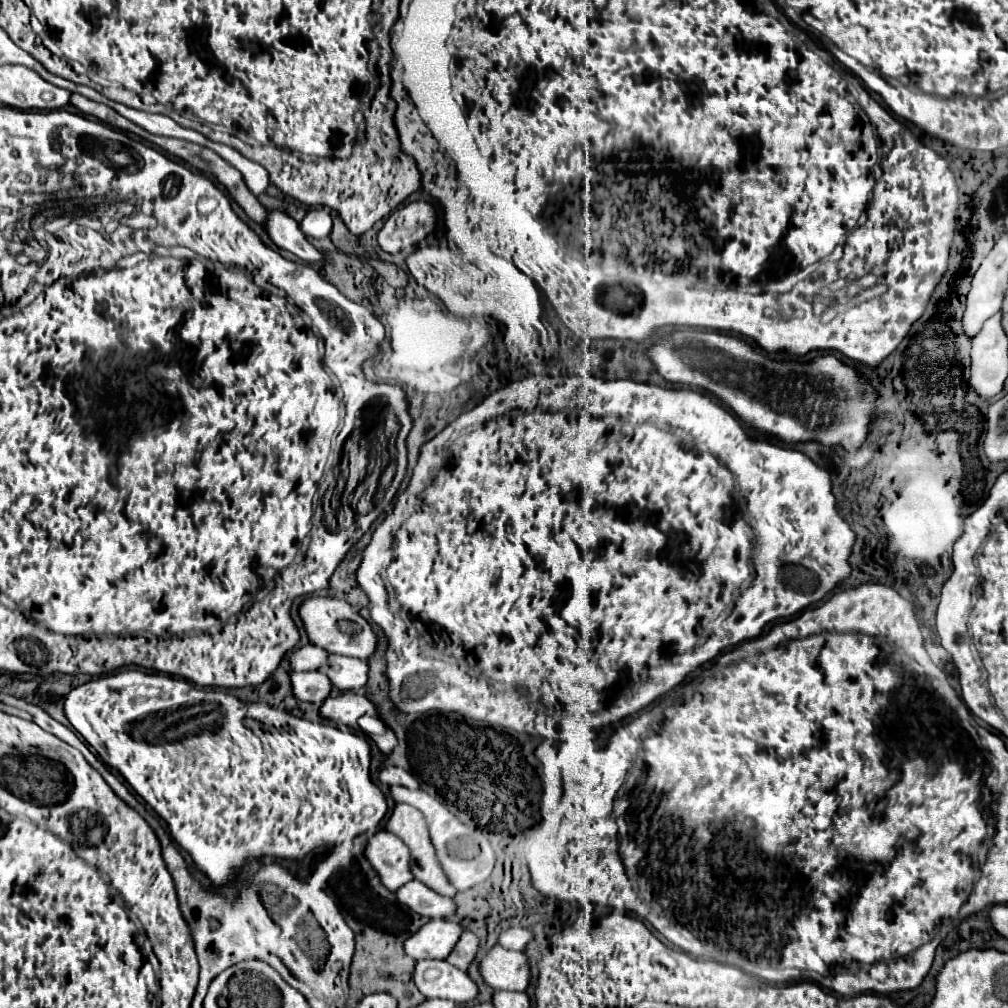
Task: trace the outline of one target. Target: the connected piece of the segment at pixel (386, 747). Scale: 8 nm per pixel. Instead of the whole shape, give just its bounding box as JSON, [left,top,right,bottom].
[375,730,397,754]

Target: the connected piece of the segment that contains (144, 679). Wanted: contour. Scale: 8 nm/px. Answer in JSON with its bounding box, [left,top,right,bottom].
[63,670,387,888]

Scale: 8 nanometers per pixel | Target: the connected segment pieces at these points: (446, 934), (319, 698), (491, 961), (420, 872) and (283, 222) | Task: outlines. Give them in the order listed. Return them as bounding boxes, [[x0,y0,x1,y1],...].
[[405,920,461,960],[291,672,333,704],[481,944,531,992],[385,804,457,896],[265,210,325,264]]

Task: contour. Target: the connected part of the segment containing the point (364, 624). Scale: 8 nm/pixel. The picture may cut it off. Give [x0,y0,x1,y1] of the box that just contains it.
[299,598,377,660]

